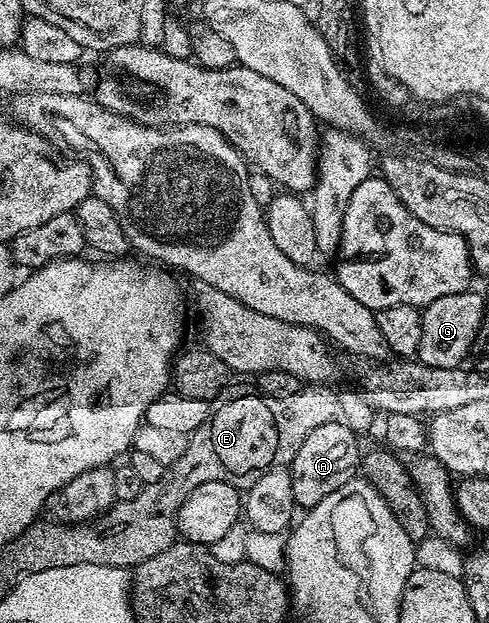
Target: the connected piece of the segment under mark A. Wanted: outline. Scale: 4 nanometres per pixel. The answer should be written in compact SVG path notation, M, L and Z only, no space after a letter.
M336 418L325 422L325 426L317 426L305 442L301 442L301 450L291 459L289 471L293 498L300 509L306 510L317 506L321 498L329 498L333 490L341 490L345 482L356 479L361 468L360 437L342 419Z

